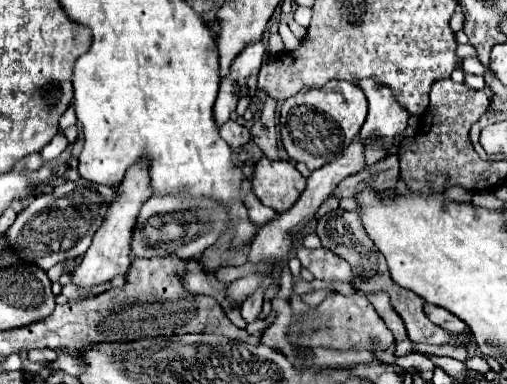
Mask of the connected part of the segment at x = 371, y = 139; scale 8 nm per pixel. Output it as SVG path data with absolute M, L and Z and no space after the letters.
M364 79L364 81L358 81L358 87L364 91L364 95L368 99L368 117L366 117L366 123L360 131L360 141L362 141L364 151L366 151L366 169L370 169L378 161L388 157L388 147L392 147L396 143L396 137L408 127L410 113L394 101L394 95L386 85Z

